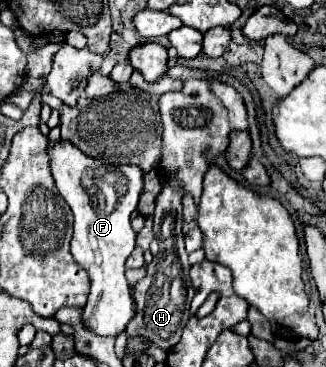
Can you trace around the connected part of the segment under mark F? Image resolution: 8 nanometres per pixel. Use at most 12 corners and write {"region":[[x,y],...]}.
{"region":[[47,144],[91,280],[83,326],[117,338],[135,318],[125,260],[139,166]]}

